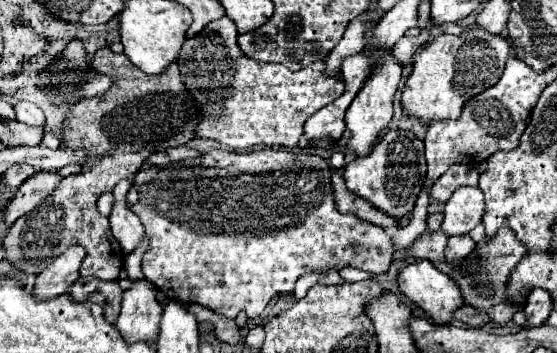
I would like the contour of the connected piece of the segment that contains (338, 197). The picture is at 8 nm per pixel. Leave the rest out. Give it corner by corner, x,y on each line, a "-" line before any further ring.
333,172
333,190
335,190
335,204
341,212
351,212
355,216
359,216
361,220
367,220
367,222
373,222
381,228
399,228
399,226
407,226
409,224
409,218
395,218
395,216
389,216
387,212
375,208
373,204
369,204
365,198
353,194
347,190
345,186
345,180
341,174

